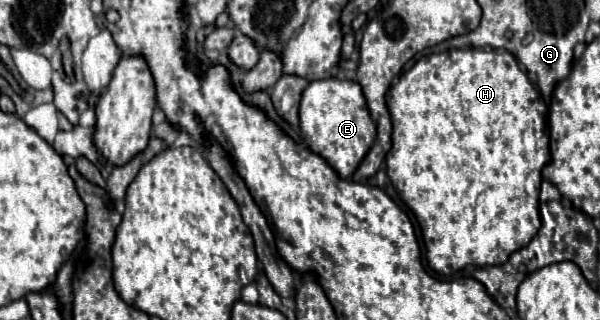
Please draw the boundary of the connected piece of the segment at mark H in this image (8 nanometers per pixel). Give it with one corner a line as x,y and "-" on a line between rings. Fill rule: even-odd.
466,47
433,53
416,61
416,65
402,73
398,83
392,85
386,93
386,105
392,115
392,149
386,155
386,173
394,187
398,189
402,201
414,211
418,225
422,229
422,239
426,245
428,267
444,277
454,271
464,269
466,265
502,265
508,261
510,253
522,249
540,229
540,209
538,193
542,183
542,167
550,159
548,149
548,107
542,101
538,89
530,83
528,75
520,69
516,57
504,49

